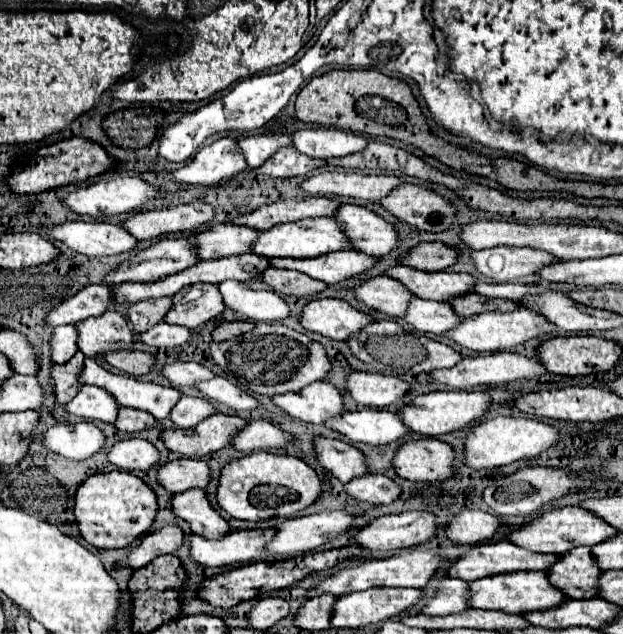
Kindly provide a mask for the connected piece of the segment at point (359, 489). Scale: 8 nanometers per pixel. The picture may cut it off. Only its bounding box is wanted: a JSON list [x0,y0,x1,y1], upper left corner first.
[344,474,400,504]

